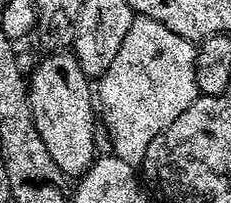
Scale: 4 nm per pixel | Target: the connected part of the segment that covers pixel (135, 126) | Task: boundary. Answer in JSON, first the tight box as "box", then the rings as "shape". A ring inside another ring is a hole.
{"box":[96,16,199,168],"shape":[[[136,16],[132,20],[132,28],[128,28],[128,36],[124,36],[124,44],[120,44],[120,52],[116,52],[116,60],[108,64],[96,82],[96,102],[100,107],[100,122],[106,126],[108,136],[112,140],[113,157],[124,160],[135,168],[141,167],[144,156],[148,152],[148,144],[160,136],[199,97],[196,84],[196,46],[184,36],[176,36],[172,28],[164,28],[160,20]]]}

